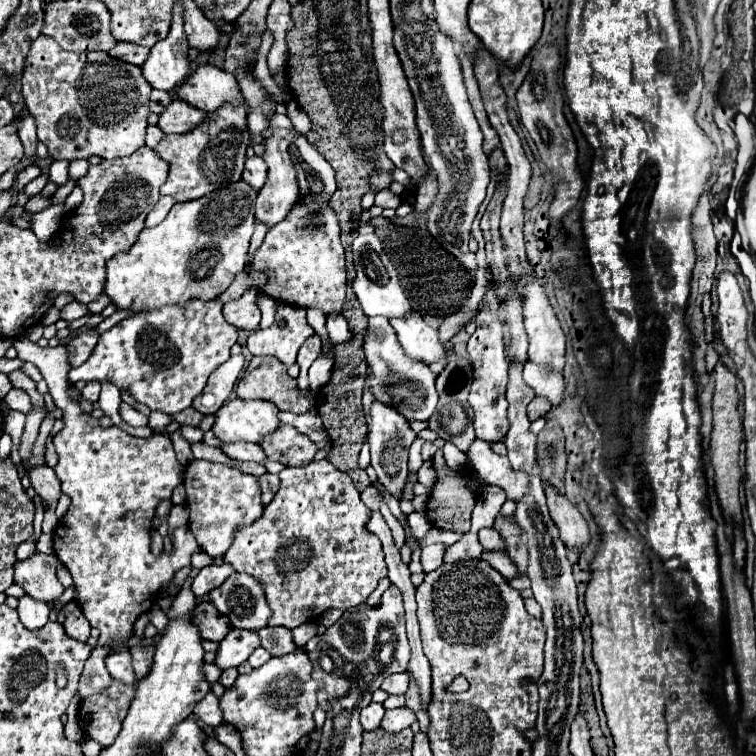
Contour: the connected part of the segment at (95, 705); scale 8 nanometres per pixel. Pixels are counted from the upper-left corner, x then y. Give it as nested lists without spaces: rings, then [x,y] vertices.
[[[113,681],[109,689],[81,701],[79,717],[83,729],[103,747],[111,745],[121,729],[123,717],[127,715],[131,703],[131,689],[135,689],[135,685],[123,685],[119,681]]]

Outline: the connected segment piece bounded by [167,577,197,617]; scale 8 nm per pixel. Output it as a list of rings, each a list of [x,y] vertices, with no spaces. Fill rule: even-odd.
[[[187,577],[183,587],[181,587],[181,591],[173,599],[173,605],[171,605],[169,613],[167,613],[167,617],[181,617],[181,615],[185,615],[185,613],[189,613],[195,607],[195,603],[197,603],[197,599],[195,599],[195,595],[191,591],[191,577]]]

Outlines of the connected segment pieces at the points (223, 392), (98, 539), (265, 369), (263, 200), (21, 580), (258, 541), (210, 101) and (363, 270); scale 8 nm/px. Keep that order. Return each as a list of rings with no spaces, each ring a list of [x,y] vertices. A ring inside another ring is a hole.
[[[231,357],[223,367],[219,367],[207,381],[203,393],[199,395],[199,399],[193,401],[193,407],[205,415],[209,413],[217,413],[217,409],[227,401],[227,397],[231,395],[235,381],[239,377],[239,371],[243,367],[243,357]]]
[[[23,335],[13,341],[13,347],[21,361],[37,365],[55,405],[63,411],[65,425],[53,437],[59,455],[55,473],[63,493],[71,497],[71,507],[53,533],[55,555],[73,577],[77,605],[85,611],[91,627],[101,631],[97,645],[107,645],[109,653],[115,649],[121,651],[127,647],[125,641],[133,635],[137,615],[155,605],[161,587],[169,583],[179,569],[189,567],[191,555],[199,549],[193,533],[185,527],[175,529],[171,553],[163,551],[161,555],[153,555],[149,549],[155,507],[161,499],[171,497],[171,491],[183,481],[185,467],[175,459],[169,435],[155,433],[149,439],[139,439],[115,425],[101,429],[97,419],[83,413],[79,405],[69,399],[67,373],[71,365],[63,345],[41,349]]]
[[[253,357],[249,361],[243,377],[239,379],[235,393],[237,393],[239,399],[263,399],[263,401],[271,401],[281,411],[307,413],[307,411],[315,409],[315,395],[301,391],[299,385],[297,385],[297,379],[289,377],[287,365],[283,365],[275,357]]]
[[[277,129],[271,137],[263,139],[261,145],[263,145],[263,161],[267,163],[267,181],[265,185],[261,187],[261,191],[257,193],[257,203],[255,203],[255,219],[257,221],[263,221],[267,223],[269,227],[275,225],[275,221],[281,221],[285,215],[287,215],[287,209],[291,209],[293,201],[297,199],[299,195],[299,185],[297,185],[297,177],[295,177],[295,169],[289,161],[289,155],[287,155],[287,145],[295,143],[295,141],[287,141],[287,143],[277,143],[281,141],[281,129]]]
[[[35,553],[25,561],[15,563],[15,583],[25,589],[37,601],[51,603],[59,599],[65,591],[61,581],[55,575],[57,557]]]
[[[321,459],[321,461],[311,461],[309,465],[305,467],[285,467],[281,473],[279,473],[279,479],[281,479],[281,489],[277,491],[275,499],[265,507],[263,515],[253,523],[253,525],[247,525],[247,527],[241,527],[235,531],[235,539],[233,539],[233,545],[229,547],[229,551],[225,553],[225,559],[227,563],[231,563],[235,567],[235,571],[243,571],[243,573],[249,573],[253,575],[259,583],[263,583],[265,587],[265,595],[267,595],[267,603],[273,611],[271,615],[271,621],[269,625],[283,625],[283,627],[297,627],[301,623],[307,623],[307,621],[317,621],[321,617],[323,611],[327,609],[341,609],[341,611],[347,611],[351,607],[357,607],[361,603],[365,603],[365,599],[373,593],[373,589],[377,587],[377,581],[381,577],[387,575],[387,567],[385,567],[385,553],[383,553],[383,545],[379,541],[379,537],[375,533],[371,533],[367,529],[367,523],[371,519],[371,509],[367,509],[363,505],[363,501],[359,499],[359,493],[353,485],[353,479],[339,471],[333,463],[329,463],[327,459]]]
[[[207,63],[199,65],[187,77],[187,81],[183,81],[177,95],[179,99],[187,101],[189,105],[197,105],[197,109],[207,113],[215,113],[225,103],[235,109],[245,103],[235,77]]]
[[[359,235],[353,241],[353,263],[355,263],[355,269],[357,269],[353,291],[355,291],[355,295],[357,295],[367,317],[381,315],[381,317],[393,319],[393,317],[407,317],[407,315],[413,313],[411,301],[407,299],[407,295],[405,295],[405,291],[399,283],[397,271],[391,265],[387,253],[383,251],[377,235]]]

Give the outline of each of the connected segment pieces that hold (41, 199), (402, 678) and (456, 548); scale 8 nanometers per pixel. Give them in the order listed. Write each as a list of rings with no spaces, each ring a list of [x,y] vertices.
[[[39,193],[39,195],[35,195],[35,197],[31,197],[31,199],[27,201],[25,209],[31,211],[31,213],[39,213],[39,211],[47,209],[51,203],[53,203],[53,197],[45,197],[45,195]]]
[[[393,673],[393,675],[387,675],[383,679],[383,685],[381,689],[387,691],[389,695],[397,695],[397,693],[405,693],[408,690],[409,677],[407,673]]]
[[[471,529],[465,533],[457,543],[449,545],[445,551],[445,561],[455,563],[455,561],[467,561],[467,559],[479,559],[483,553],[481,543],[477,539],[477,531]]]

